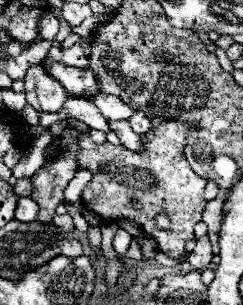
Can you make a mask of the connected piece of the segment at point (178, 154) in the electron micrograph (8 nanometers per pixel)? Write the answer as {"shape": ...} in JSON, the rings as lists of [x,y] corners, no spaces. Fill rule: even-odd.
{"shape":[[[182,121],[162,123],[156,131],[148,131],[144,135],[144,153],[134,153],[122,145],[112,145],[108,141],[102,145],[94,145],[90,135],[80,135],[78,163],[80,167],[92,171],[92,181],[82,191],[82,203],[106,221],[134,221],[144,233],[154,237],[158,249],[172,259],[180,259],[182,255],[186,255],[186,243],[196,239],[194,225],[202,219],[202,211],[206,207],[206,179],[196,175],[184,157],[188,131],[190,127]],[[130,201],[138,201],[140,211],[130,209]],[[158,211],[166,211],[170,215],[172,225],[168,231],[160,231],[156,227],[154,217],[158,215]]]}

